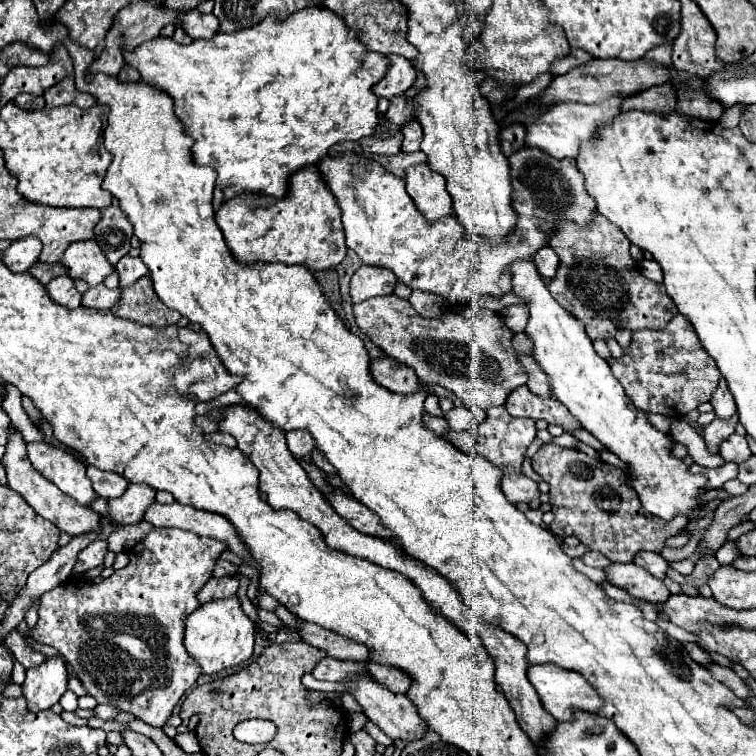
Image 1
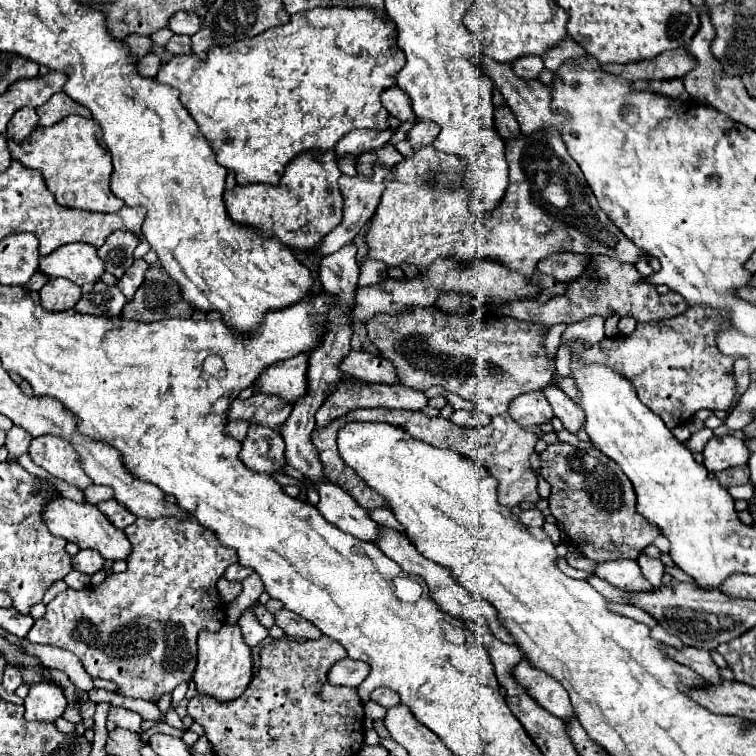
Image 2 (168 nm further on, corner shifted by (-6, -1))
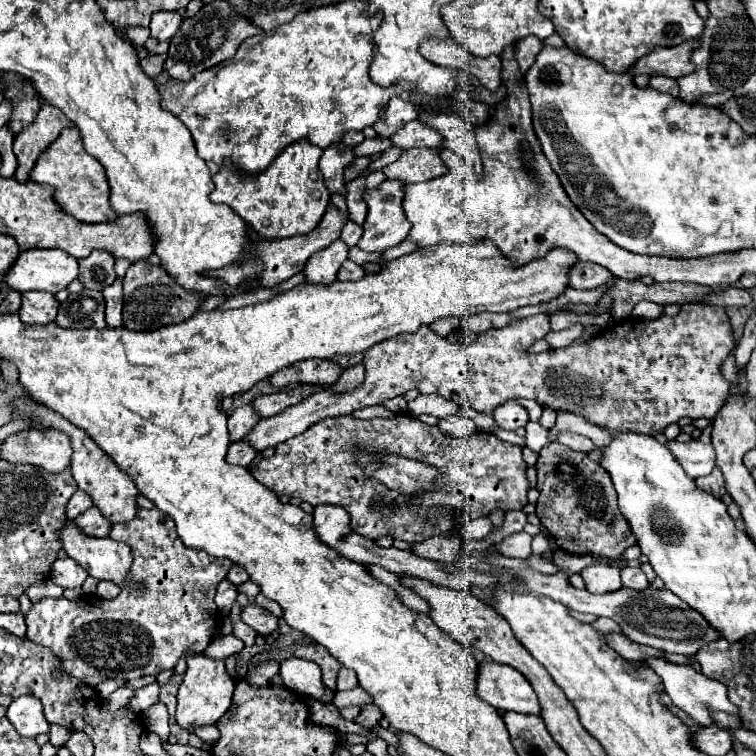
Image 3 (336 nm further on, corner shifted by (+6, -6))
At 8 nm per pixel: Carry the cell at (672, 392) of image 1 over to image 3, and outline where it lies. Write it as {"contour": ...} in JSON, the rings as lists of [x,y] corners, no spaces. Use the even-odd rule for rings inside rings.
{"contour":[[[688,303],[680,307],[680,313],[676,317],[662,315],[652,321],[628,319],[624,323],[608,327],[588,343],[572,343],[568,347],[548,353],[528,353],[528,347],[532,347],[534,341],[542,339],[550,331],[548,319],[550,317],[546,313],[516,319],[516,323],[510,323],[508,327],[482,331],[476,341],[468,345],[450,343],[446,337],[436,335],[430,327],[420,327],[420,331],[416,333],[404,333],[396,335],[396,339],[376,343],[376,347],[364,351],[366,379],[358,391],[348,391],[344,395],[318,391],[300,401],[298,405],[284,409],[280,415],[258,421],[246,441],[252,441],[256,451],[264,451],[268,447],[276,447],[278,443],[290,437],[304,433],[310,425],[318,423],[324,417],[348,415],[368,405],[380,405],[384,399],[404,395],[410,389],[416,389],[420,393],[442,395],[444,399],[450,399],[456,405],[470,405],[480,413],[492,413],[508,399],[534,399],[540,405],[550,405],[558,411],[574,411],[586,421],[602,427],[632,427],[634,431],[642,431],[648,435],[662,433],[668,425],[678,423],[682,417],[714,419],[728,395],[730,385],[722,375],[722,363],[734,349],[734,337],[728,315],[720,305]]]}

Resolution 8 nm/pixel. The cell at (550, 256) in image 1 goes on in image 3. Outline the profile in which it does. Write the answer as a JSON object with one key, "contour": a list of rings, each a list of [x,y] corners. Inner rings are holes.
{"contour":[[[576,261],[568,271],[568,285],[574,289],[594,289],[610,279],[610,271],[590,263],[590,261]]]}

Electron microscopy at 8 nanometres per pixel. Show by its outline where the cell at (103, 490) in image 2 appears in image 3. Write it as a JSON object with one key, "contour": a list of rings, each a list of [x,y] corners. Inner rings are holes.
{"contour":[[[76,491],[72,495],[72,499],[68,501],[68,507],[66,507],[66,517],[68,519],[76,519],[78,515],[82,515],[86,509],[92,507],[92,499],[84,493],[84,491]]]}

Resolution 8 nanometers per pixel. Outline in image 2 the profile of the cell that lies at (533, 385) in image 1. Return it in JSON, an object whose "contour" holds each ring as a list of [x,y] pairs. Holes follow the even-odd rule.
{"contour":[[[548,386],[548,388],[544,388],[544,394],[546,394],[554,414],[562,420],[564,428],[572,434],[578,434],[584,428],[584,410],[580,410],[560,388]]]}

